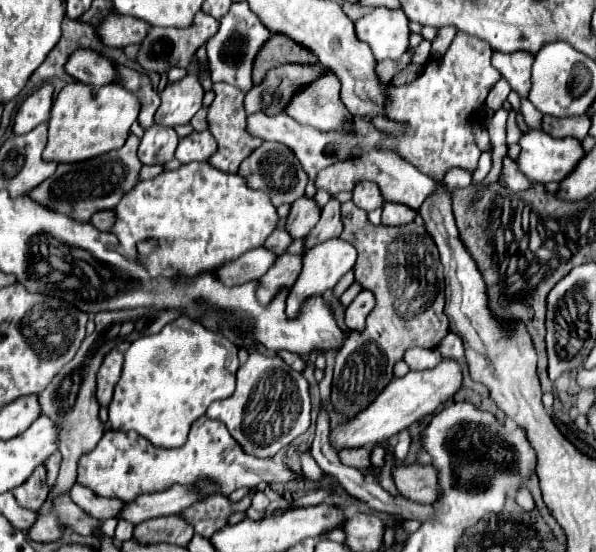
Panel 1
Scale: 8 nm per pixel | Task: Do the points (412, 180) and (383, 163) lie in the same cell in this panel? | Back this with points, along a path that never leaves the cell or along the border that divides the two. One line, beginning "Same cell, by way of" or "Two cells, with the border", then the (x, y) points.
Same cell, by way of (398, 175)

